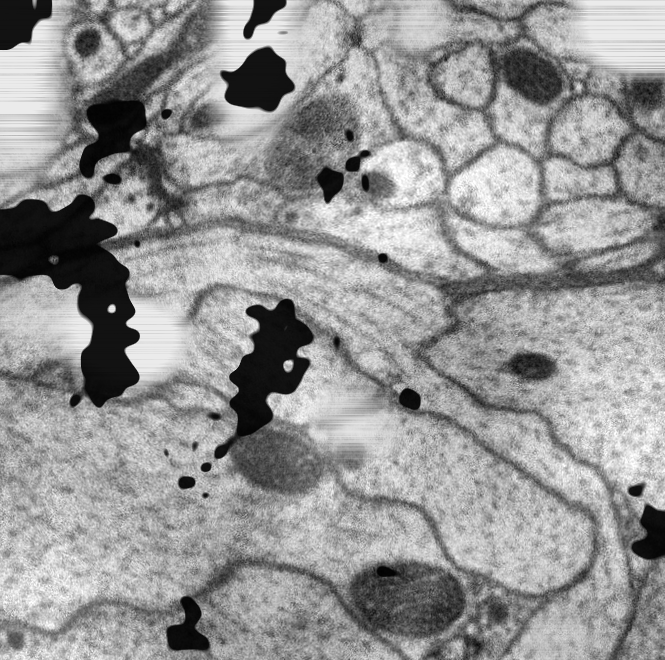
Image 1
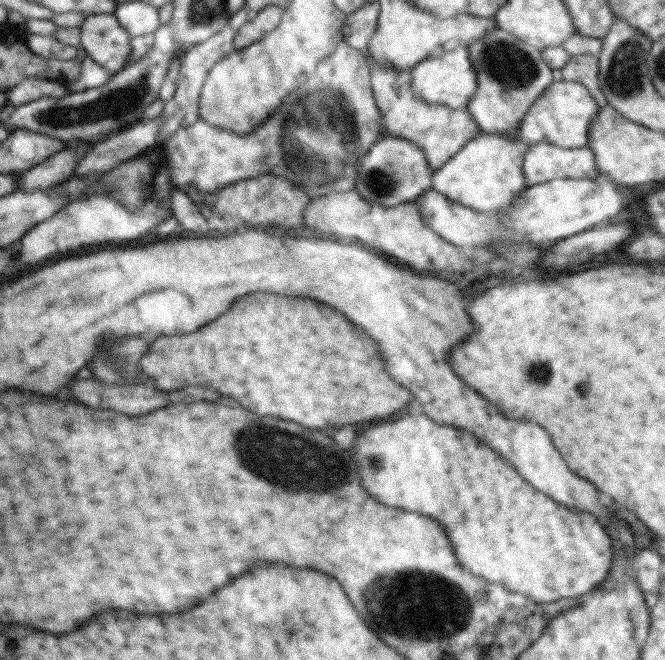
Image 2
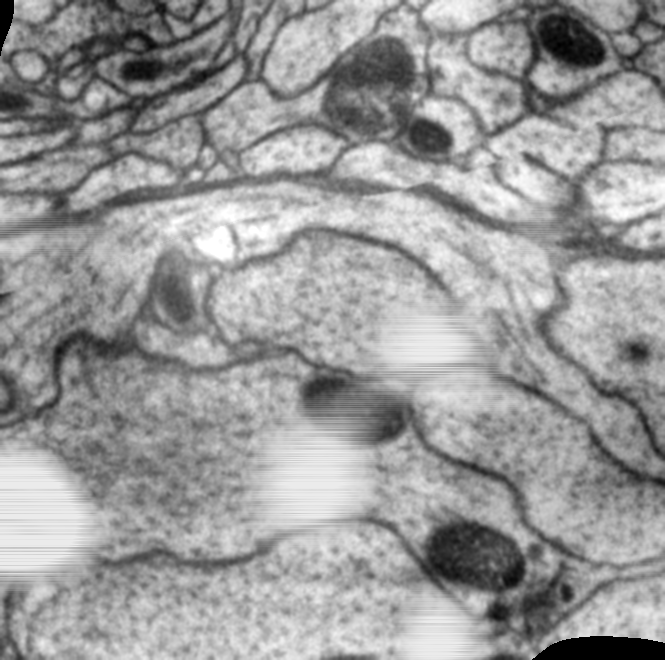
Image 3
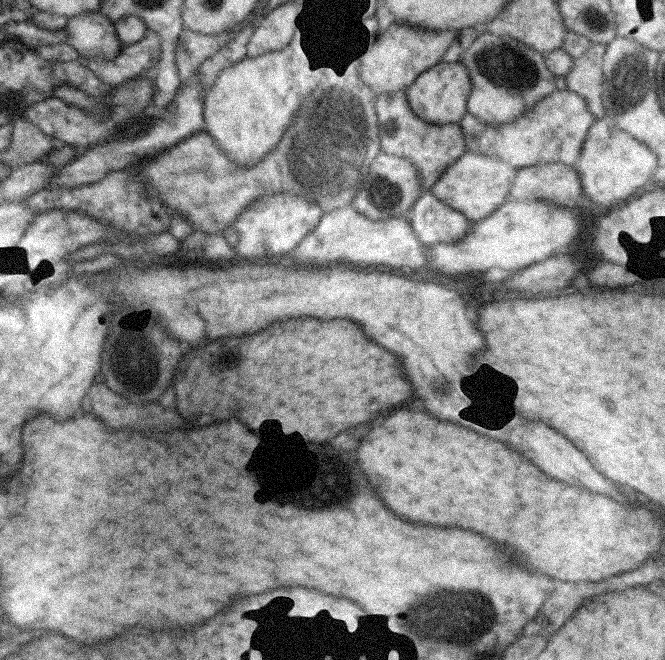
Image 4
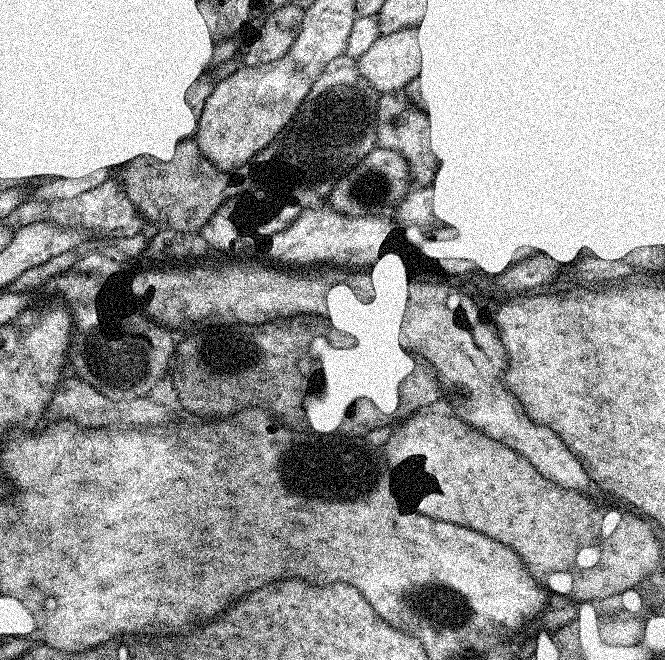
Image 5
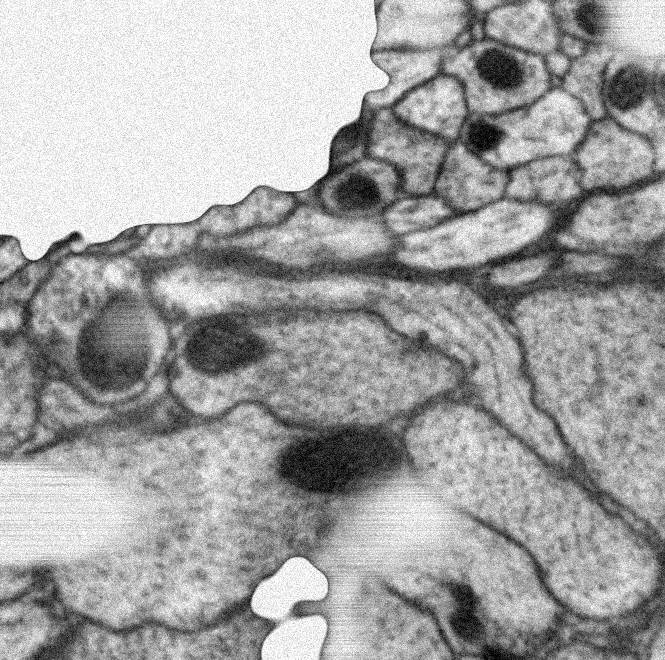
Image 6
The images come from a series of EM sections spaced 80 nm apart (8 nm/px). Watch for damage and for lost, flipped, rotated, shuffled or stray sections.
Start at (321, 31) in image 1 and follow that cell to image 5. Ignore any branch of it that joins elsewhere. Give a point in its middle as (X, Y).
(246, 111)

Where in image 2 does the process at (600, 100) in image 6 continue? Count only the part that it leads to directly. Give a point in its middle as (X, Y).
(584, 69)

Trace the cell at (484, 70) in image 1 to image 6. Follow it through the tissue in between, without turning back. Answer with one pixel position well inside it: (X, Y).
(439, 107)

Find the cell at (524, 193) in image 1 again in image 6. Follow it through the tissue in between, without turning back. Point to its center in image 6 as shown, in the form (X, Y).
(470, 184)

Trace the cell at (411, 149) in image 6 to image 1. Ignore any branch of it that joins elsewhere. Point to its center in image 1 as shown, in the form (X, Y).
(458, 134)

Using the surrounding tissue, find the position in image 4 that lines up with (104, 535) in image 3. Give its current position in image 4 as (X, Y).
(67, 613)

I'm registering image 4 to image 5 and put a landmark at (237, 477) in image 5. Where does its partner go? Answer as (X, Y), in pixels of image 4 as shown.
(228, 485)

